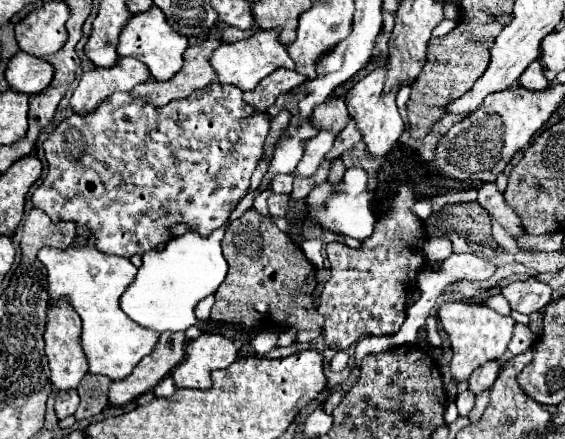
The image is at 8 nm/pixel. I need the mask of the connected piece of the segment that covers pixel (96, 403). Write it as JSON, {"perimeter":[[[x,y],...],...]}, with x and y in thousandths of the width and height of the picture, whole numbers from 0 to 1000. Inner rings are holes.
{"perimeter":[[[152,852],[149,866],[138,875],[135,893],[142,902],[142,925],[131,943],[135,957],[149,957],[149,952],[163,952],[170,943],[177,943],[188,925],[191,925],[191,875],[198,866],[173,856],[173,852]]]}

